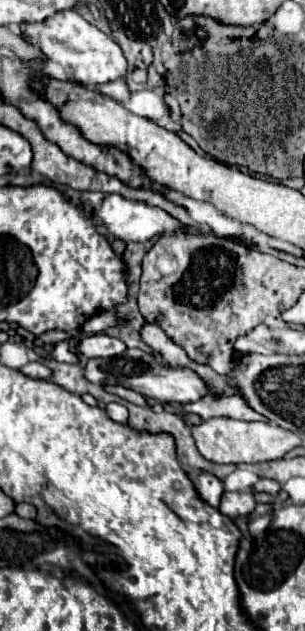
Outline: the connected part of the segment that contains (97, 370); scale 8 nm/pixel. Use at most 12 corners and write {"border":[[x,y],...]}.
{"border":[[132,348],[92,358],[92,384],[124,386],[154,402],[198,402],[208,384],[190,368]]}

